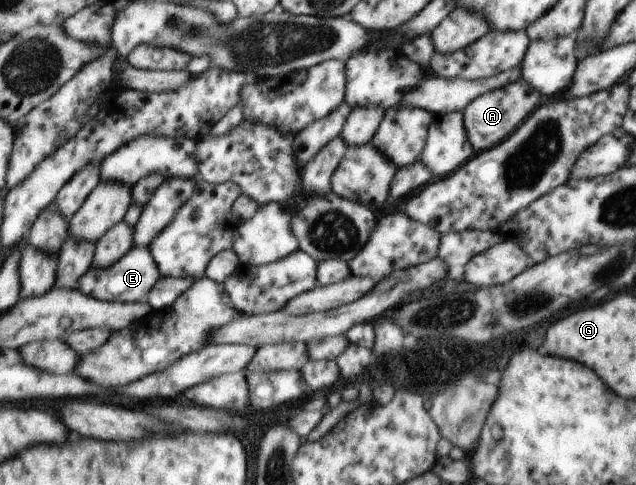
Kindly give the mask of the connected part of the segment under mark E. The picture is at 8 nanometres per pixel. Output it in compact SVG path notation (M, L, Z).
M133 246L121 260L117 260L109 268L91 266L89 272L85 274L85 280L81 282L81 290L83 290L83 294L107 302L139 303L145 301L145 296L150 294L162 277L150 248Z

